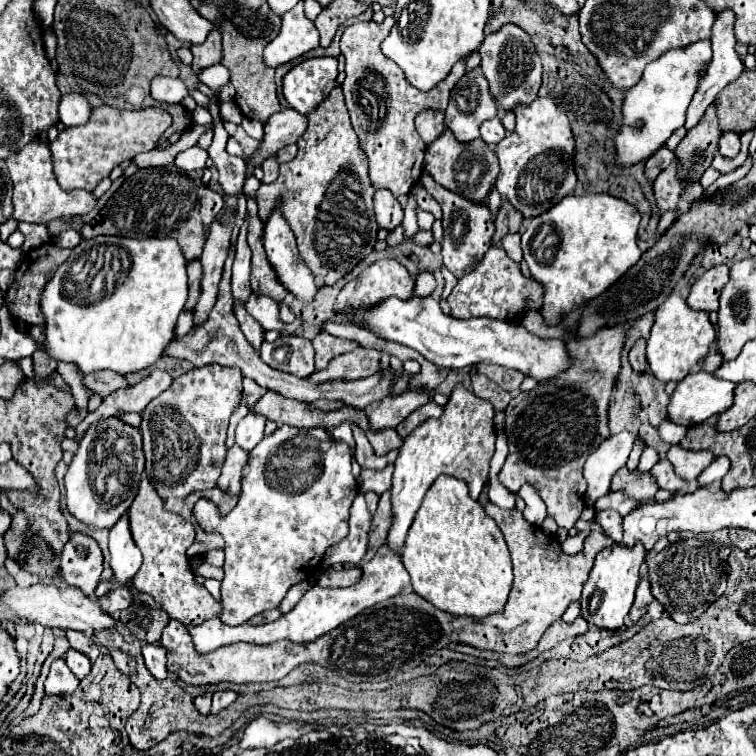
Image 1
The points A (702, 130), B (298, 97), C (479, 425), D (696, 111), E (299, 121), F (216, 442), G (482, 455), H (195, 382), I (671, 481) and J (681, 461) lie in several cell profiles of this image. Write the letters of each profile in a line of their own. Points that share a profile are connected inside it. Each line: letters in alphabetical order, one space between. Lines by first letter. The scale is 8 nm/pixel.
A
B
C G
D
E
F H
I
J

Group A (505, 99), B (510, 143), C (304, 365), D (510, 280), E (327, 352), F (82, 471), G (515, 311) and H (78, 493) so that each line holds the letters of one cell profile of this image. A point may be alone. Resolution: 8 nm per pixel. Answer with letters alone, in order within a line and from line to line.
A
B
C
D G
E
F H

